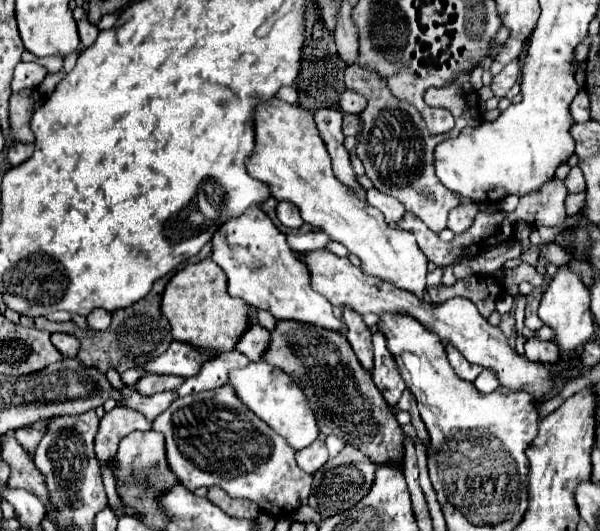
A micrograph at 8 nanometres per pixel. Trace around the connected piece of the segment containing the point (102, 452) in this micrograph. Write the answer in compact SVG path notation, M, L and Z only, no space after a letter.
M117 406L111 412L107 412L101 418L99 424L99 432L95 436L95 454L101 462L109 462L113 460L113 456L117 454L117 446L121 442L121 438L125 438L129 432L135 430L151 430L153 422L145 420L145 416L141 416L141 412L135 412L131 408L125 406Z

